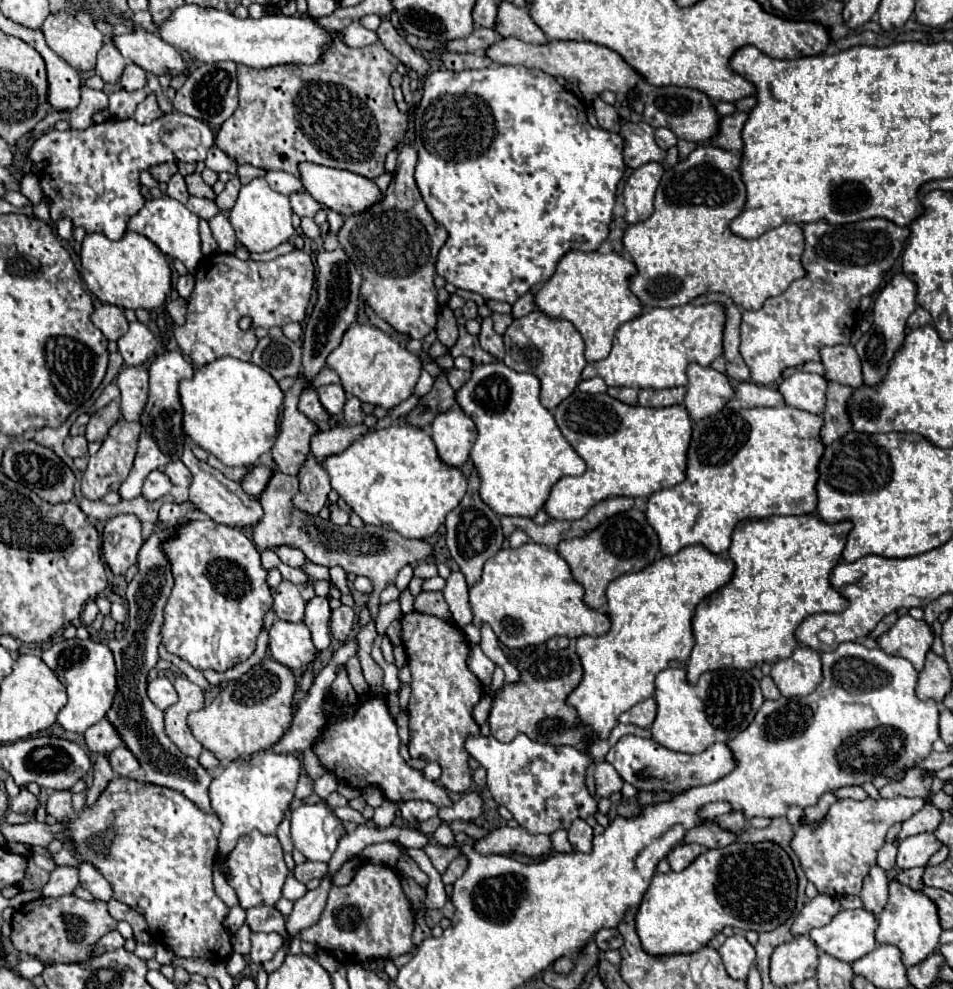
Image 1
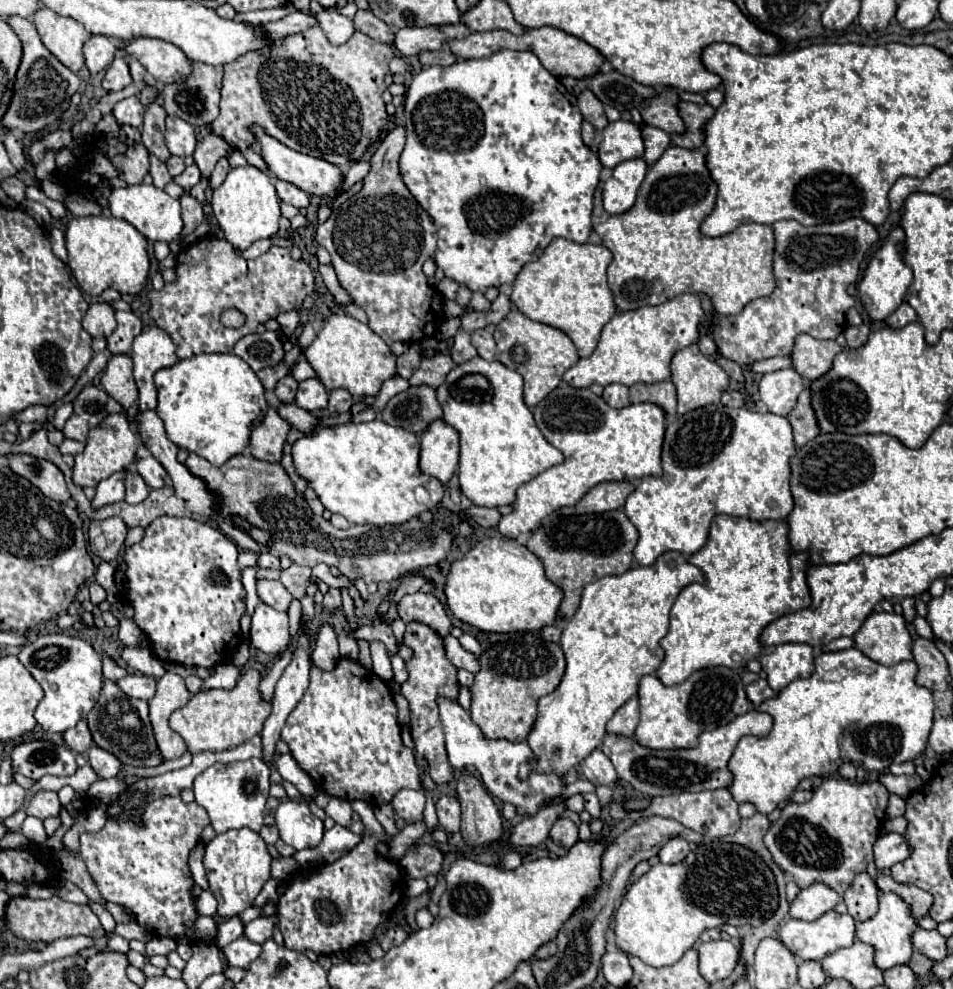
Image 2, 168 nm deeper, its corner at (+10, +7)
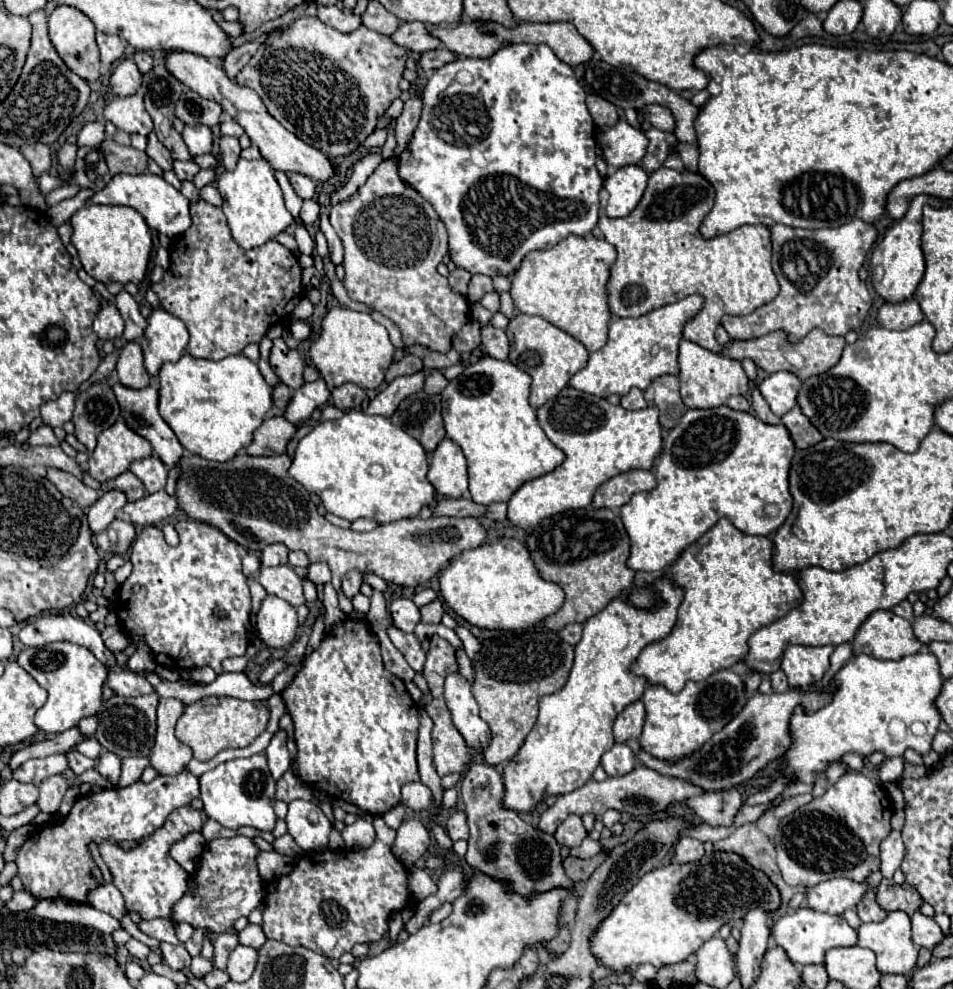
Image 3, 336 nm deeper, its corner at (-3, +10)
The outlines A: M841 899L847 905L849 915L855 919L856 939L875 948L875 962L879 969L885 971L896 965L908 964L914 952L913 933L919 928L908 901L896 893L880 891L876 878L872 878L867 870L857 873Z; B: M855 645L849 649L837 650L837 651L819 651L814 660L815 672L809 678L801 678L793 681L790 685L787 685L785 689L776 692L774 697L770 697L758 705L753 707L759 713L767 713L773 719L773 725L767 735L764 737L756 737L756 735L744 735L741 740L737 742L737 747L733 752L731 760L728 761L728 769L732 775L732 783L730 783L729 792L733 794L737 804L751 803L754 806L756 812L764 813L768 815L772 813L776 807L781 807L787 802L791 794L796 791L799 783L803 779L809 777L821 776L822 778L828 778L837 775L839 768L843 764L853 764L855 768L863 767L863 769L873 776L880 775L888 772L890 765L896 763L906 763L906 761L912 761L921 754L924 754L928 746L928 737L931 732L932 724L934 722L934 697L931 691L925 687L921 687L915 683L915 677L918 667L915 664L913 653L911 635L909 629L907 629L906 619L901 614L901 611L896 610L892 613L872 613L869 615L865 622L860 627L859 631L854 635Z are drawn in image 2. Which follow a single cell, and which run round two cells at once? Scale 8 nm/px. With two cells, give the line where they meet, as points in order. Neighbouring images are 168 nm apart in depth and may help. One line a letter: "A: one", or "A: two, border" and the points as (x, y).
A: two, border (880, 891), (877, 894), (876, 911), (869, 918), (856, 922)
B: two, border (853, 646), (859, 648), (875, 661), (886, 665), (894, 664), (901, 660), (913, 660)

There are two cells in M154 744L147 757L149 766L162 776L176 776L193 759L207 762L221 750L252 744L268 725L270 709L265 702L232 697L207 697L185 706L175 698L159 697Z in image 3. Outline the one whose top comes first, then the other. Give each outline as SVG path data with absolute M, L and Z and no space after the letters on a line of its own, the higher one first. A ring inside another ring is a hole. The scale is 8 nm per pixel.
M159 697L154 744L147 759L149 766L162 776L181 774L193 760L192 749L175 736L176 723L184 708L180 700Z
M207 697L185 706L176 723L175 736L192 749L193 759L207 762L221 750L244 748L252 744L266 730L269 718L270 709L266 701Z

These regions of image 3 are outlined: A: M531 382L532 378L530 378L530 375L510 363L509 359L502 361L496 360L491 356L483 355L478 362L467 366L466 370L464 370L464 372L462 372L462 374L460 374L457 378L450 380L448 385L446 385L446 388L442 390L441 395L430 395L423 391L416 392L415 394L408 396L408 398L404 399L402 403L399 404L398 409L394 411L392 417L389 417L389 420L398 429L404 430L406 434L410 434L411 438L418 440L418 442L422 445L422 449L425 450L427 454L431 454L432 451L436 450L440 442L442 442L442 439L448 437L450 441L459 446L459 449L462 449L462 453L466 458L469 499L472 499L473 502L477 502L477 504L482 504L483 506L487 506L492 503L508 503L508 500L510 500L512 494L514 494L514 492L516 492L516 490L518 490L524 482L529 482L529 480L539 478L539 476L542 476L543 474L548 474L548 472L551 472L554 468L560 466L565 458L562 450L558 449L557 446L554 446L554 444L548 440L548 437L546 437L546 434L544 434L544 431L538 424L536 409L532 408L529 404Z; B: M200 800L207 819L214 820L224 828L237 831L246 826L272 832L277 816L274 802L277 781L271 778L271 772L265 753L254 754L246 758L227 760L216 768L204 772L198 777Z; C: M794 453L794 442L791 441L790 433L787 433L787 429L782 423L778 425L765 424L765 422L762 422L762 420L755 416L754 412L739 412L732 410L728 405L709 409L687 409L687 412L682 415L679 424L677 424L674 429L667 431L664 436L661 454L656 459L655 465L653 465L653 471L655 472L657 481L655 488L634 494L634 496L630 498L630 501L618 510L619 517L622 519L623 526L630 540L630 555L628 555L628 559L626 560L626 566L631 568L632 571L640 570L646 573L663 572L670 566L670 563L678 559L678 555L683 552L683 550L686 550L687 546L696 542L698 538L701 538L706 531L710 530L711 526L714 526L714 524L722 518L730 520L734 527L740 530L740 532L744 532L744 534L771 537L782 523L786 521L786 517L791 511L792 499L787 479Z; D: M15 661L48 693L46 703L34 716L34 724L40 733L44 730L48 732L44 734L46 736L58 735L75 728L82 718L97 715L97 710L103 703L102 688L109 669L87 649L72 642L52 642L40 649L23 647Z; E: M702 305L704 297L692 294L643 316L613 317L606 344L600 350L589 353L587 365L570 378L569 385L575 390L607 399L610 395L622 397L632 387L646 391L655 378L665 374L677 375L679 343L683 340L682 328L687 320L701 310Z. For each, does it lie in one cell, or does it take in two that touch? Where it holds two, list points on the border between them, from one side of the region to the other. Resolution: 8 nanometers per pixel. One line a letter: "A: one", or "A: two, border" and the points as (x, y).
A: two, border (441, 395), (442, 428), (446, 436)
B: one
C: one
D: one
E: one

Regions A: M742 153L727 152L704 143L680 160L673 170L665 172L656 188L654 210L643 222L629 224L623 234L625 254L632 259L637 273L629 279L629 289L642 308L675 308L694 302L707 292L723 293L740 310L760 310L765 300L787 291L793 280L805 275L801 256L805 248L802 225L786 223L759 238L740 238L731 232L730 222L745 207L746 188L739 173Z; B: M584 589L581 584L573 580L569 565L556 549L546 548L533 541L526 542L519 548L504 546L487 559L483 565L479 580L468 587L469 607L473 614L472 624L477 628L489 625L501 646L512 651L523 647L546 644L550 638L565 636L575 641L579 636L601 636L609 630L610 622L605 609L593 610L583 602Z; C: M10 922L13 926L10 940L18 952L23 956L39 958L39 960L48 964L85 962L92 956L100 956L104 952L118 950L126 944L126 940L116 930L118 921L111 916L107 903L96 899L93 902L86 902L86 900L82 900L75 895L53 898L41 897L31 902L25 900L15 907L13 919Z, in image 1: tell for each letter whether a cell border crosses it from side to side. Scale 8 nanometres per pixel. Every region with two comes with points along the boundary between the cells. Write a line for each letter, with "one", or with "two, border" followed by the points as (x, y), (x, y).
A: one
B: one
C: two, border (115, 930), (108, 931), (97, 941), (90, 950), (91, 956)

